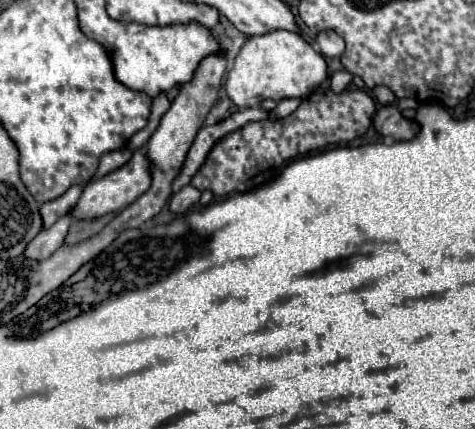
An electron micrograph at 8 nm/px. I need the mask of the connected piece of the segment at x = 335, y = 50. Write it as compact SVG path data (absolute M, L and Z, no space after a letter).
M322 31L316 37L322 55L326 57L340 57L344 53L344 39L336 31Z

